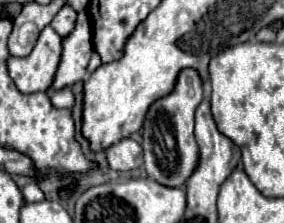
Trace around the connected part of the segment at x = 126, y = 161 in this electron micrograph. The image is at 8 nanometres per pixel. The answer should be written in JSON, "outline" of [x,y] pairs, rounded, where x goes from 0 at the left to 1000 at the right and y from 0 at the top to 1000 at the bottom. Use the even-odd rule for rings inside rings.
{"outline":[[[430,623],[401,641],[373,695],[401,767],[465,767],[500,740],[500,659],[472,623]]]}

